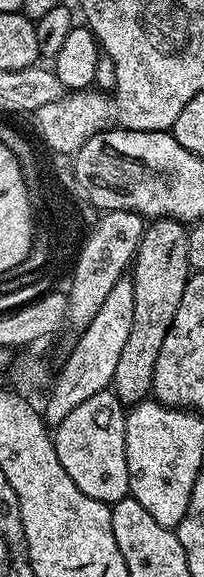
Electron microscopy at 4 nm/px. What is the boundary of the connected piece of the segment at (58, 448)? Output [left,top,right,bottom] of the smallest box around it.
[52,390,129,505]

